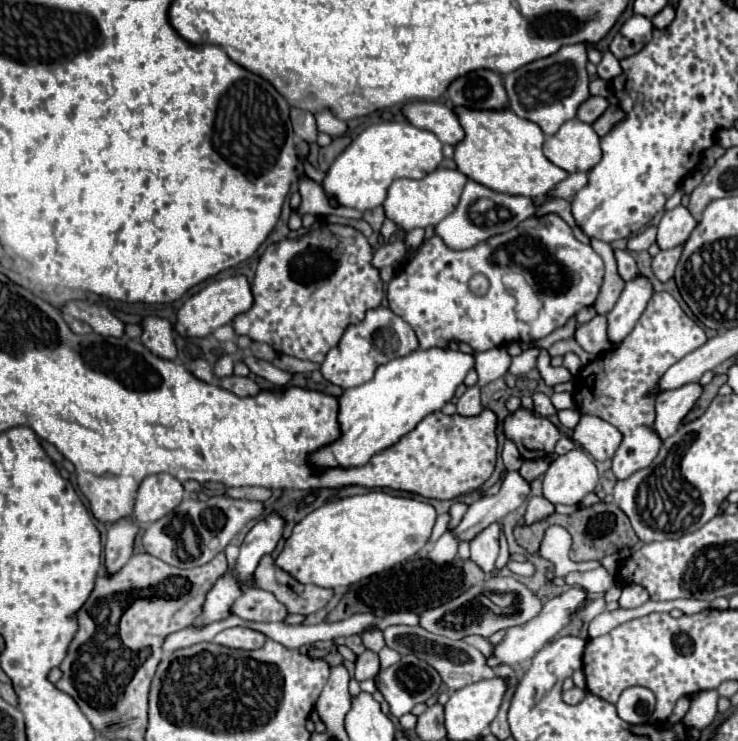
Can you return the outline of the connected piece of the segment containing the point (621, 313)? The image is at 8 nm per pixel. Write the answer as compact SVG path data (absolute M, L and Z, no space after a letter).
M638 275L638 279L626 281L620 299L608 313L608 337L612 343L620 343L634 329L652 293L652 283L642 275Z

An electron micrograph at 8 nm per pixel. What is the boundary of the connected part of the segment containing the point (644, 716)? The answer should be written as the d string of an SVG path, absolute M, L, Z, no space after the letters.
M630 687L620 695L616 711L618 717L626 723L646 723L654 711L654 693L646 687Z

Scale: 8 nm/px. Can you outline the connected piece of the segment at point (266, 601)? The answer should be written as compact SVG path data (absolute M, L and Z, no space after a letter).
M246 587L246 591L242 591L234 601L234 607L230 607L230 613L254 623L284 621L288 615L284 603L278 603L270 591L262 591L258 587Z

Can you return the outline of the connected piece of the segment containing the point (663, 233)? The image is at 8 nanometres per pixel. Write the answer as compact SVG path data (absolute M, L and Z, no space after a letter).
M682 205L666 211L658 225L658 239L656 239L658 247L674 249L674 247L682 245L690 237L690 233L694 231L696 225L698 225L698 219Z

